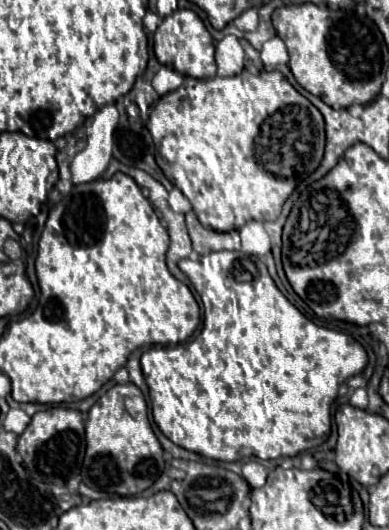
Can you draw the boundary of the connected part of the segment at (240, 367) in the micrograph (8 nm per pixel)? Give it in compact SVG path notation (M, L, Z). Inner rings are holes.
M211 252L209 256L203 256L199 260L181 260L179 262L181 272L191 280L191 284L195 286L197 294L201 296L205 314L203 314L203 330L201 334L193 340L193 342L185 342L179 346L161 346L161 348L149 348L143 356L141 356L141 368L143 368L143 376L147 380L149 386L149 398L151 398L151 412L155 418L155 424L159 426L159 430L177 446L197 452L205 458L213 458L213 460L221 460L221 462L235 462L235 460L243 460L243 458L261 458L261 460L271 460L271 458L279 458L279 456L297 456L299 452L305 452L309 448L315 448L319 444L323 444L329 438L331 432L331 404L337 398L337 390L339 386L349 380L351 376L357 376L363 372L363 368L367 366L367 352L365 348L349 334L343 334L339 330L329 330L325 326L317 326L315 322L311 322L309 318L305 318L283 294L281 290L275 286L273 278L267 272L267 266L255 258L255 256L247 256L243 252Z

